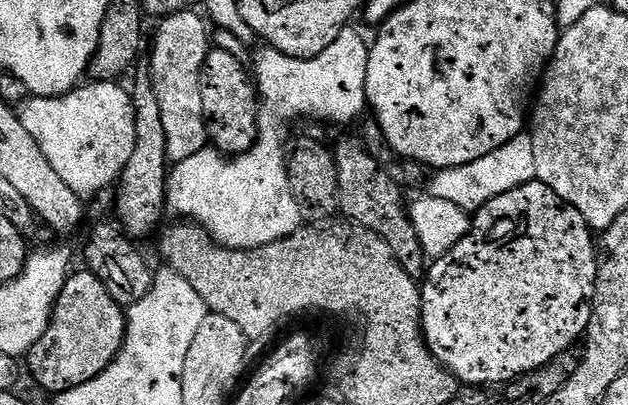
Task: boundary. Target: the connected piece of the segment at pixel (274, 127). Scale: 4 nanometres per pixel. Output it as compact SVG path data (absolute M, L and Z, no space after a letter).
M349 26L341 30L340 35L324 50L320 55L312 58L294 58L282 53L274 47L261 47L261 51L254 58L254 66L252 62L252 74L255 79L255 85L258 87L259 97L261 102L258 109L258 140L248 151L247 154L240 154L237 156L223 156L213 148L201 150L196 156L190 156L187 160L175 163L169 174L167 175L166 185L166 201L169 213L177 216L182 220L189 220L197 222L198 225L203 226L210 234L211 238L220 246L225 246L228 250L251 250L252 248L260 248L264 244L272 244L276 240L283 239L290 236L292 232L296 232L299 227L304 224L302 213L299 210L299 205L296 204L294 193L291 190L289 163L288 163L288 146L286 144L290 136L290 126L293 120L298 118L314 118L316 120L326 120L336 124L346 124L355 122L365 113L368 103L366 100L366 84L367 84L367 70L368 70L368 56L370 55L369 43L365 42L363 36L355 29L354 26Z

